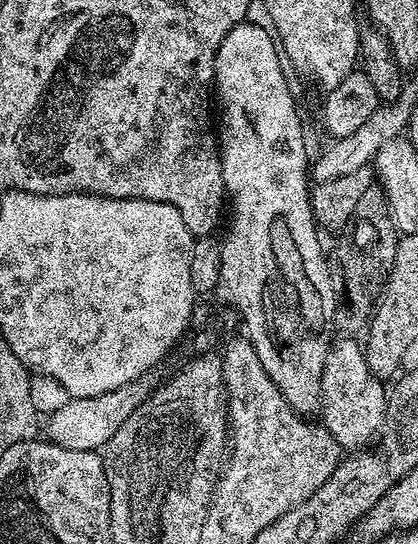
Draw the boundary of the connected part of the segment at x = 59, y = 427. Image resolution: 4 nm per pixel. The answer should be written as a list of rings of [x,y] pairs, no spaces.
[[[158,369],[150,370],[137,376],[137,380],[129,380],[129,384],[121,384],[121,388],[113,388],[113,392],[105,392],[101,396],[67,400],[64,406],[52,412],[47,422],[46,437],[61,448],[102,451],[113,432],[117,432],[117,428],[121,428],[121,424],[125,424],[125,420],[129,420],[140,404],[155,392],[161,382],[159,373]]]

